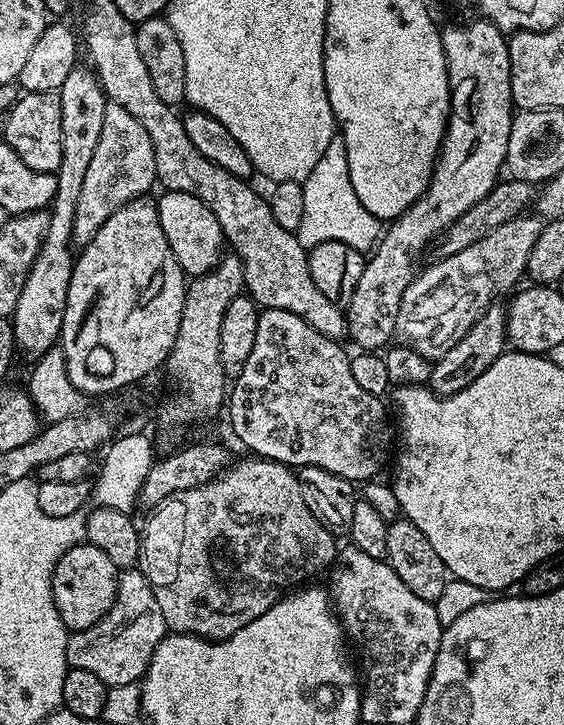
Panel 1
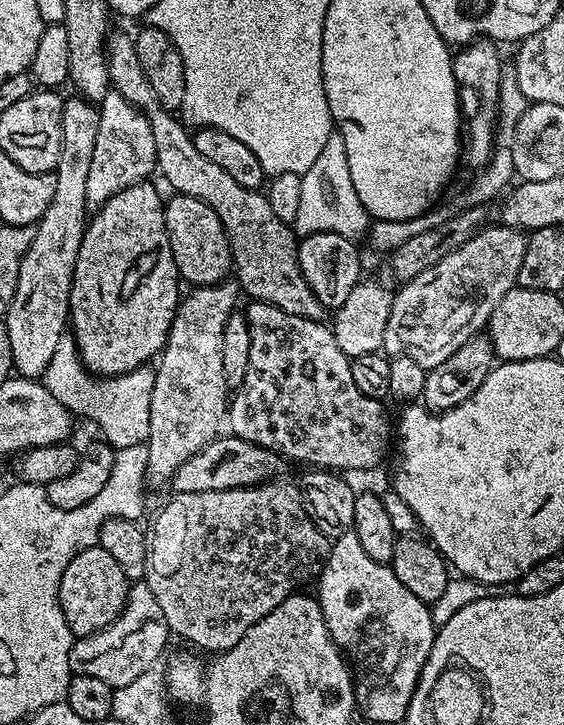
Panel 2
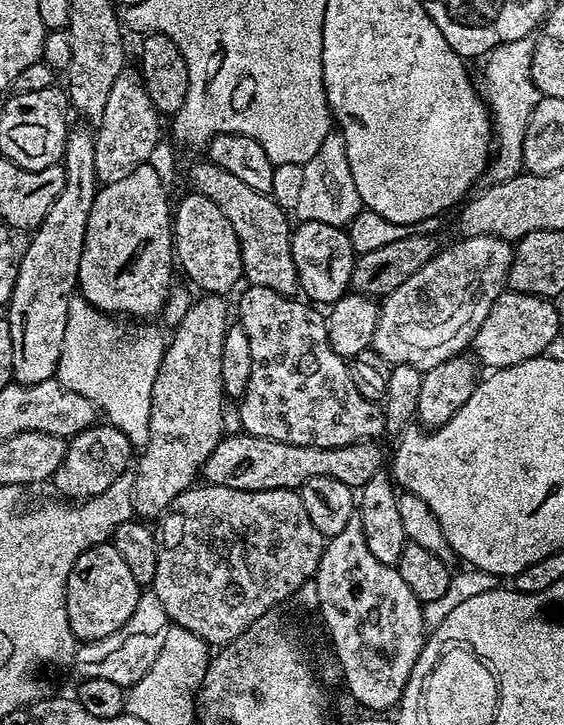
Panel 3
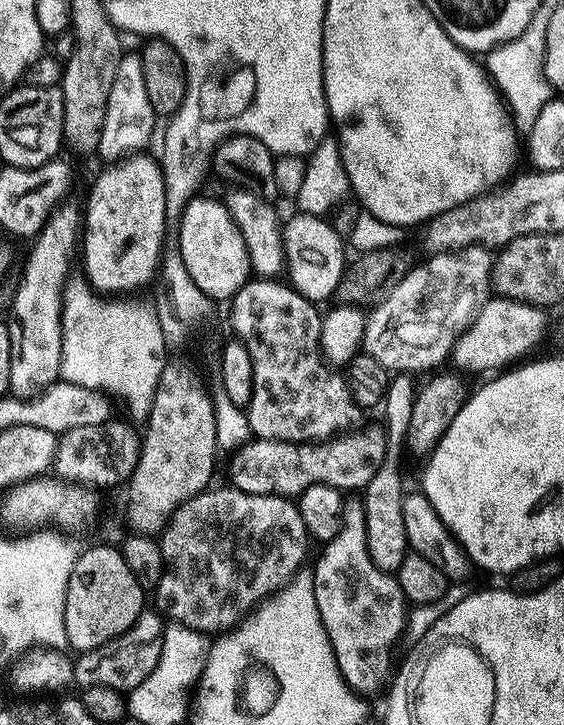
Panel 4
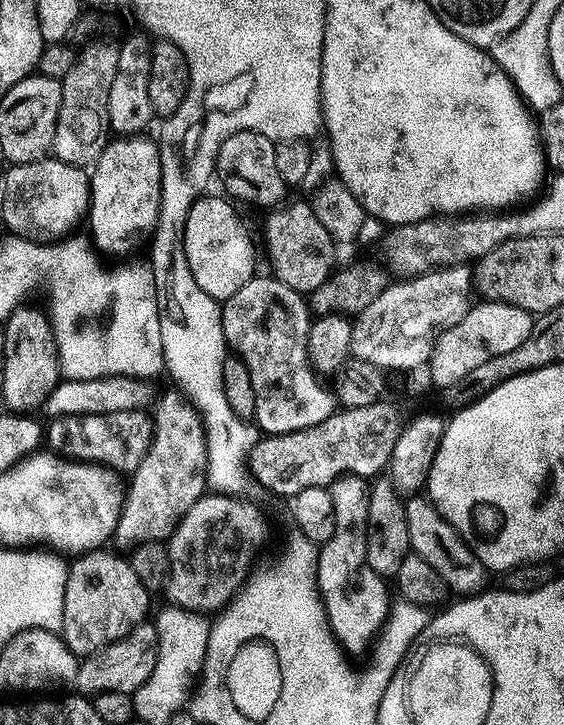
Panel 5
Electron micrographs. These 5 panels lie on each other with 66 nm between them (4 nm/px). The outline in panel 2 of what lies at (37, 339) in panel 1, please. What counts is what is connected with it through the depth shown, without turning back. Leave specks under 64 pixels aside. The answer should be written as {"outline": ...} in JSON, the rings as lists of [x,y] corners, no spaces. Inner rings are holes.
{"outline":[[[83,98],[65,99],[62,110],[62,146],[54,169],[56,189],[46,214],[35,225],[28,252],[18,270],[18,286],[8,307],[6,323],[10,334],[10,351],[14,354],[15,375],[25,380],[43,377],[54,346],[66,334],[69,323],[68,303],[74,278],[74,266],[86,221],[90,216],[90,202],[86,198],[86,178],[90,178],[90,162],[94,162],[94,142],[98,142],[99,107]]]}

